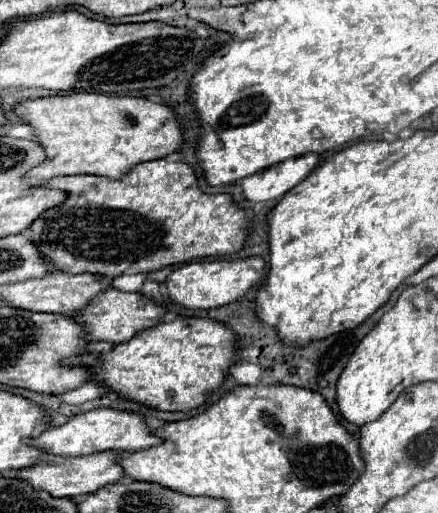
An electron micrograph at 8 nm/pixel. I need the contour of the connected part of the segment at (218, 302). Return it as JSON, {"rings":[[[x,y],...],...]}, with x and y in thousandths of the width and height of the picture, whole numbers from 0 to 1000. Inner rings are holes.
{"rings":[[[596,499],[541,503],[541,507],[445,507],[409,519],[381,542],[381,565],[395,589],[450,604],[450,600],[500,600],[555,581],[578,558],[605,546],[605,507]]]}

